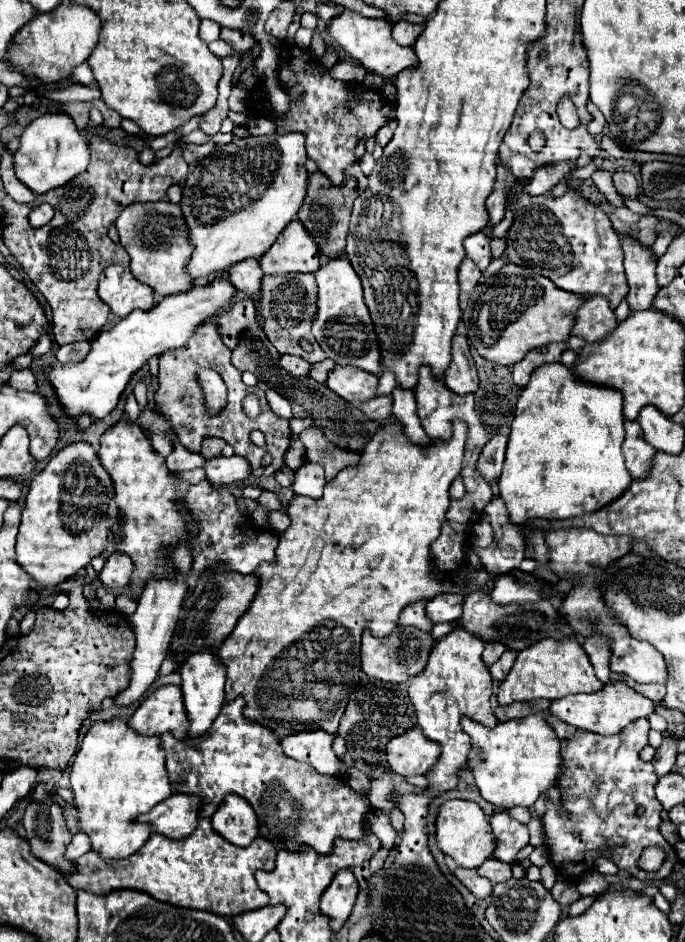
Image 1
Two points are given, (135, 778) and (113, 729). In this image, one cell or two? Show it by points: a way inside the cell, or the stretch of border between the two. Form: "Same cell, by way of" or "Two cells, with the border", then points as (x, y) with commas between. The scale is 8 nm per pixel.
Same cell, by way of (114, 748)

